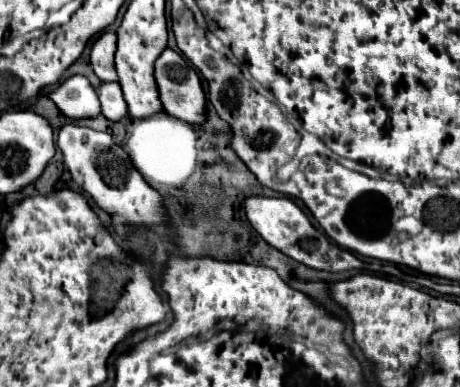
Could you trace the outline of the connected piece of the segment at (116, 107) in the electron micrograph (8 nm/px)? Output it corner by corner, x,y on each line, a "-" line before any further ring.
100,82
96,94
102,106
102,116
106,116
108,120
122,120
128,114
118,82

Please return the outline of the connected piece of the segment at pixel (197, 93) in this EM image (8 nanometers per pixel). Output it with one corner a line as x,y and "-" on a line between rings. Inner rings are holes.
166,48
154,62
154,78
160,94
160,102
166,114
184,120
188,124
202,124
206,120
206,96
196,68
178,52

